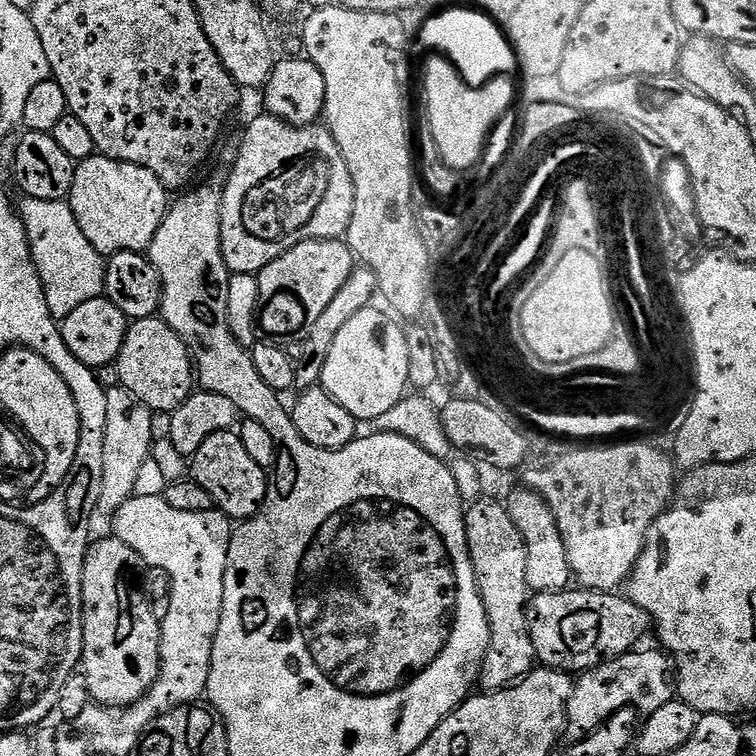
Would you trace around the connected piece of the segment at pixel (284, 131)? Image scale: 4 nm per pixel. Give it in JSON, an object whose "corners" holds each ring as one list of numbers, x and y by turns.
{"corners":[[261,114,248,124,244,137,240,140,240,149,236,152,236,161,232,164,232,173,228,181,222,184,222,214,220,215,220,253,224,255,224,264,229,273,251,272,258,274,274,258,286,254,294,246,304,240,338,240,347,233,350,218,354,214,354,178,350,178,350,166,346,166,346,158,342,158,342,150,338,150,338,142,328,133,327,127,315,124,285,124,277,116]]}

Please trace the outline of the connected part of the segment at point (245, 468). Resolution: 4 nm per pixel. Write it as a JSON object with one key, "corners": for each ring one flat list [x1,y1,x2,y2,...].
{"corners":[[222,431,210,434,194,455,190,457,192,472,190,478,206,494,210,494,213,505,232,522,243,522,256,516,268,493,269,473,254,458,246,446,242,446,239,435,235,431]]}

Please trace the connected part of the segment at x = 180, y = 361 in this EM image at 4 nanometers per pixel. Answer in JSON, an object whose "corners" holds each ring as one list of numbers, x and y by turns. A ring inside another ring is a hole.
{"corners":[[162,318,131,321,115,364,125,391,152,412,172,413,194,392,192,354,184,339]]}

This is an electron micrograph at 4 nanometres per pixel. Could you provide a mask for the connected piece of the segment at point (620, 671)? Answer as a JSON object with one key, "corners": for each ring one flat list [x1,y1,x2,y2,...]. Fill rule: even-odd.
{"corners":[[633,650,627,652,625,656,617,656,615,660,605,660,604,663,599,664,597,668,589,668,588,671,579,673,574,680,574,691,571,698,567,702,568,718,566,721,566,732,567,735,572,735,572,738,580,738,585,734,592,732,595,728,599,728,601,724,606,723,612,715,618,710,623,708,635,708,637,713,643,714,644,716,649,716,654,714,654,710,658,710,661,706,666,706,666,702,677,699,678,696,678,673,676,670,675,659,667,651,659,650,660,652,640,652,641,650]]}

